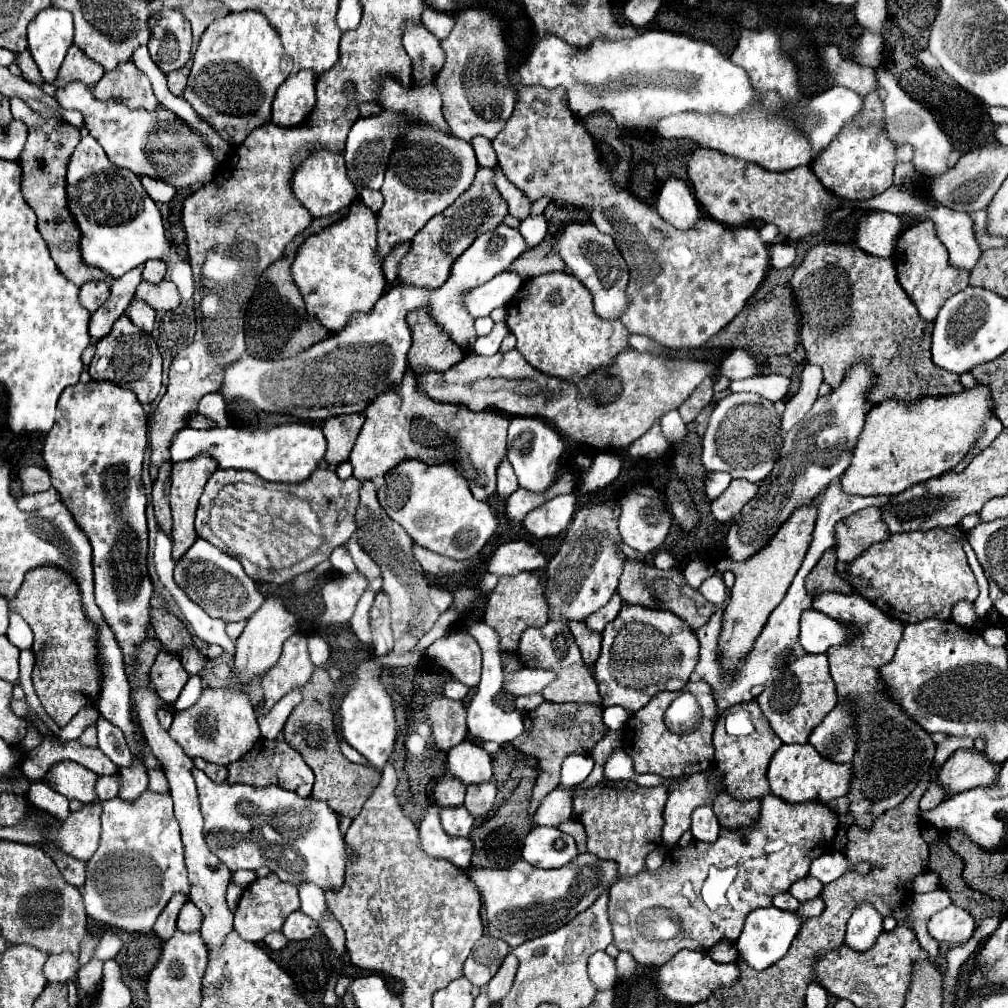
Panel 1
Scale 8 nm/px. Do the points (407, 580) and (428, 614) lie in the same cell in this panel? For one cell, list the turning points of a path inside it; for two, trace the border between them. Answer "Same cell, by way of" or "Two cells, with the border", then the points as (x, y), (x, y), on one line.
Same cell, by way of (418, 596)

